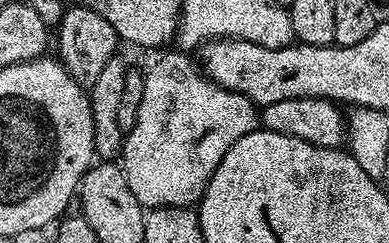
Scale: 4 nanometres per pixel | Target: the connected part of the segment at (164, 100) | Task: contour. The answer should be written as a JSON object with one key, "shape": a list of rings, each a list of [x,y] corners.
{"shape":[[[165,50],[160,60],[144,71],[142,105],[138,105],[138,121],[126,132],[122,148],[122,166],[130,193],[138,197],[140,206],[192,207],[199,204],[210,177],[218,169],[222,157],[246,133],[257,130],[258,107],[242,93],[222,89],[200,70],[197,60],[183,50]]]}

